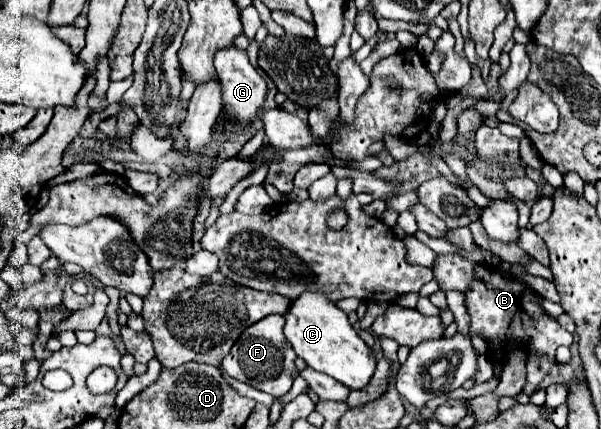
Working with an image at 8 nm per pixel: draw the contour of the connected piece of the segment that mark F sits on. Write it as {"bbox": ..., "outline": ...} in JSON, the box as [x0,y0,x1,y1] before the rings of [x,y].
{"bbox":[220,315,298,397],"outline":[[[268,315],[264,319],[260,319],[258,323],[250,325],[240,339],[234,343],[234,347],[230,349],[230,353],[222,359],[220,369],[226,371],[230,377],[244,381],[264,393],[270,393],[272,397],[282,397],[290,391],[294,377],[298,375],[296,369],[296,353],[292,351],[292,347],[288,345],[284,333],[284,317],[282,315]]]}

